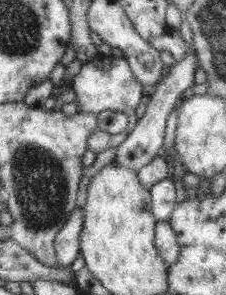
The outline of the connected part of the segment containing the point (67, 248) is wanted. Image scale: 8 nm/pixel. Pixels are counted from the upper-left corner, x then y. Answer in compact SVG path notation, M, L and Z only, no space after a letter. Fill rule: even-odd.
M83 207L75 208L70 220L59 232L55 240L55 249L60 268L69 267L81 253L81 236L85 223L85 210Z

